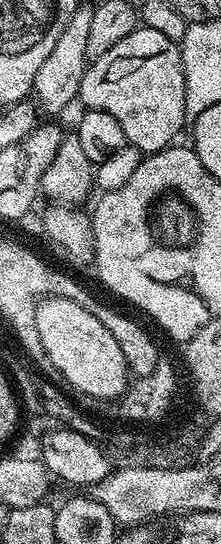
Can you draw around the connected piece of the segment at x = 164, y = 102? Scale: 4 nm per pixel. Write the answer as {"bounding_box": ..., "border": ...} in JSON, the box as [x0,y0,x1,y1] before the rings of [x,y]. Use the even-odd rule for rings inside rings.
{"bounding_box":[78,28,189,154],"border":[[[136,28],[128,36],[121,38],[121,42],[113,46],[113,50],[88,63],[81,78],[78,103],[83,103],[84,109],[101,110],[117,118],[121,130],[125,130],[128,145],[139,148],[143,154],[160,152],[163,148],[172,147],[178,141],[175,139],[178,138],[183,123],[188,123],[189,120],[185,110],[185,74],[179,49],[180,45],[176,41],[174,44],[159,28]]]}

